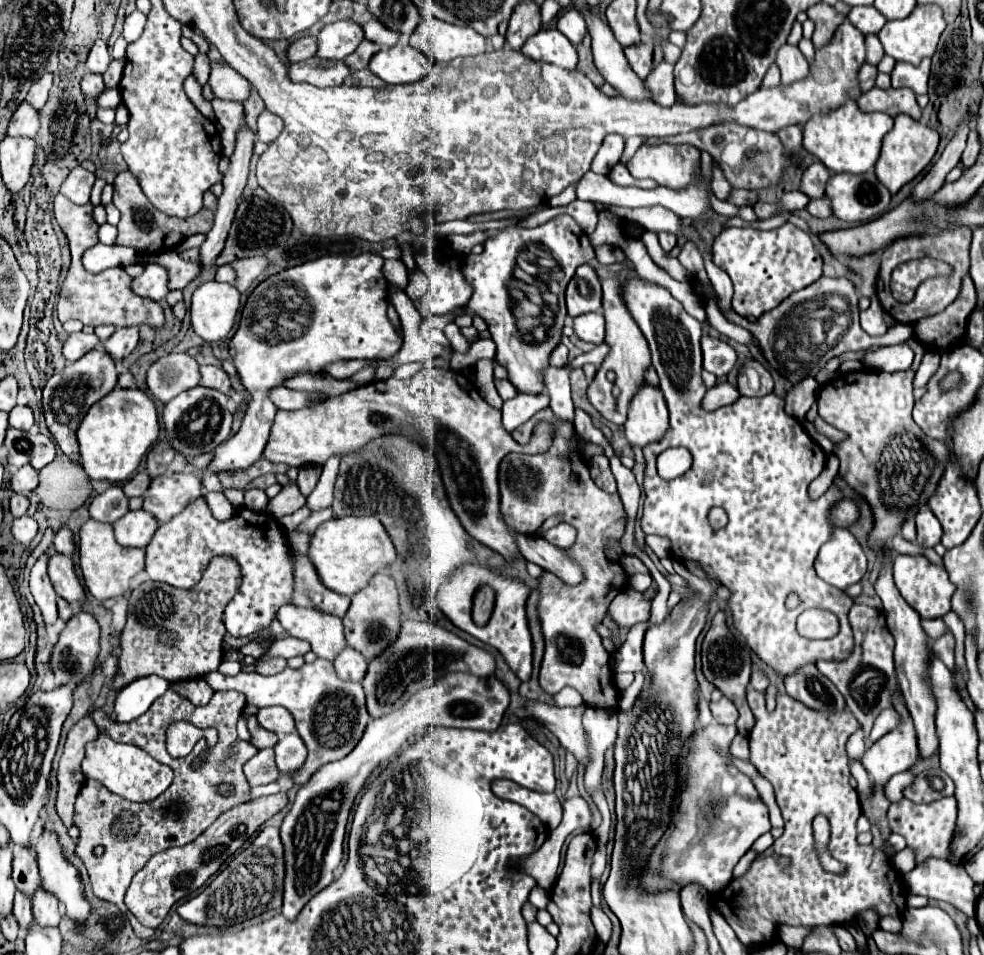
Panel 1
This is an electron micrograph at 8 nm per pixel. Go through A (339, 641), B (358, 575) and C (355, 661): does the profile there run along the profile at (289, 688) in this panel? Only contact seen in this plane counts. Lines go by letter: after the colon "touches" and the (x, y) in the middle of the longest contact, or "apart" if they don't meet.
A: touches (325, 658)
B: apart
C: touches (343, 678)

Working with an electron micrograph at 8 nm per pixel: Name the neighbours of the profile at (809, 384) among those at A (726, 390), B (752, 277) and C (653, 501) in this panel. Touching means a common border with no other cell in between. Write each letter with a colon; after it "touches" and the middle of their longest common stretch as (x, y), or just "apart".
A: apart
B: apart
C: touches (788, 413)

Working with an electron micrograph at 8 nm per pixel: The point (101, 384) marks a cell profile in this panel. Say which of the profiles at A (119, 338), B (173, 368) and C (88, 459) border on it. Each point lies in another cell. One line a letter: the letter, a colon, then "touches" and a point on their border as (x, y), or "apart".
A: touches (108, 354)
B: apart
C: touches (84, 417)

